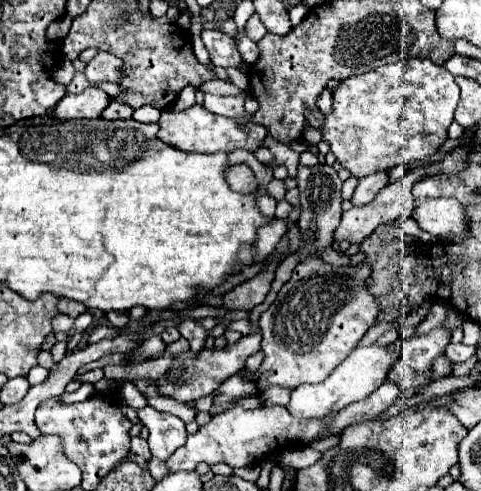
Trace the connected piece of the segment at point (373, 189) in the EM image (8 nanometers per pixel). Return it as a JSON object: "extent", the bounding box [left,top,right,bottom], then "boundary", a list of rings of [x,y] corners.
{"extent":[352,172,388,206],"boundary":[[[374,172],[372,176],[366,176],[364,180],[358,182],[356,192],[352,196],[354,206],[362,206],[374,200],[374,196],[388,184],[388,174],[386,172]]]}

